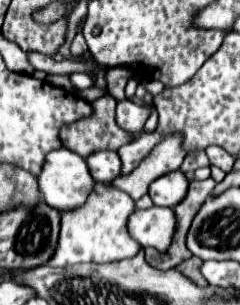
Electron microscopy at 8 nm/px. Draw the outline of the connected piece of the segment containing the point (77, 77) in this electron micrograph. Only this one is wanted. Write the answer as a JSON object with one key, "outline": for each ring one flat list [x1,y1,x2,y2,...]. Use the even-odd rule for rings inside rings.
{"outline":[[75,72,70,75,70,79,74,88,78,91,87,89,94,85,91,77,84,72]]}

